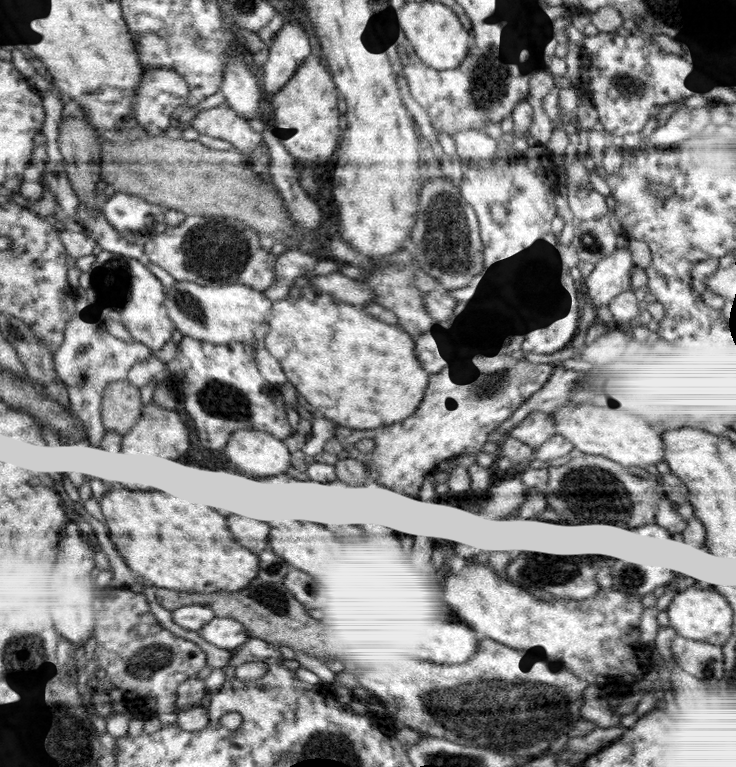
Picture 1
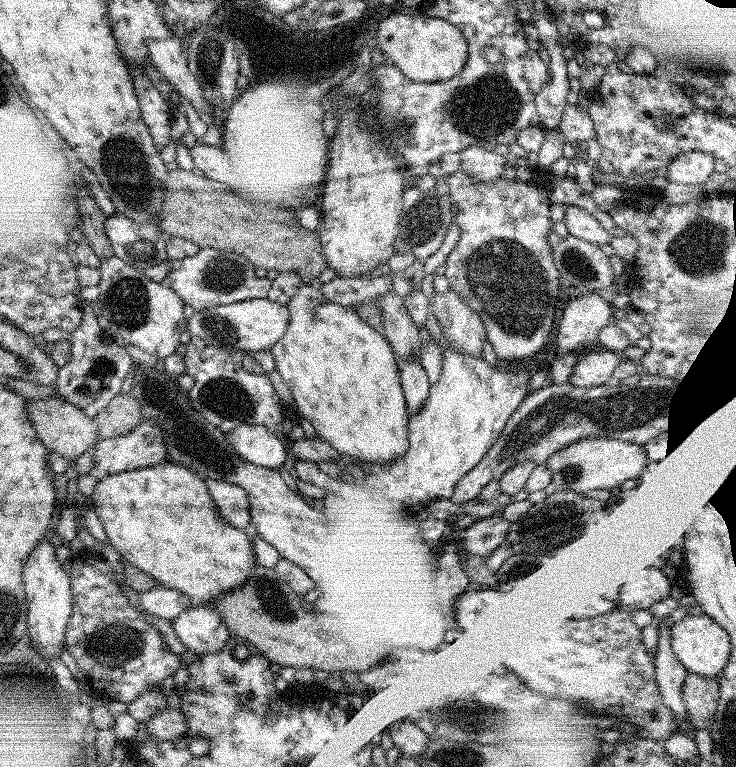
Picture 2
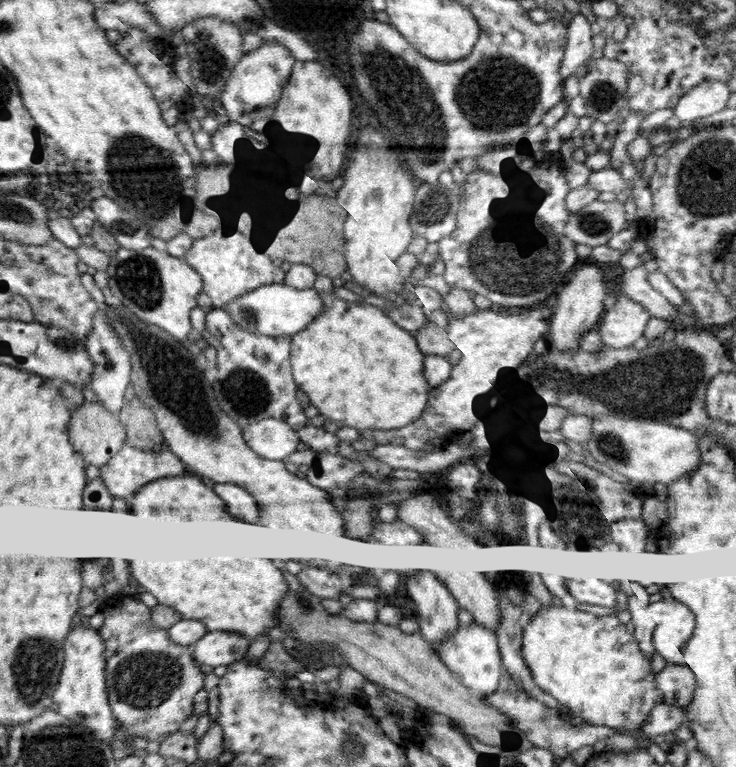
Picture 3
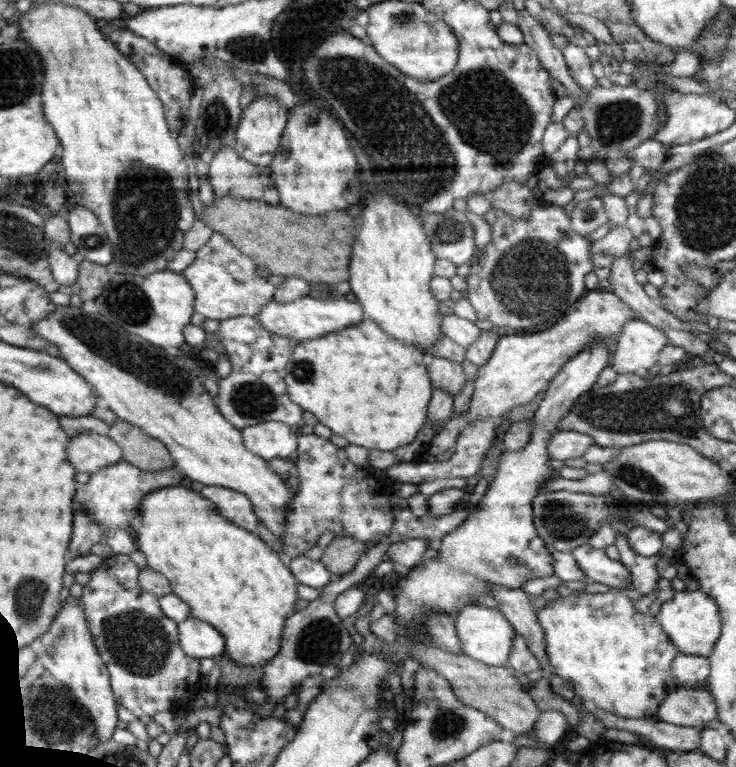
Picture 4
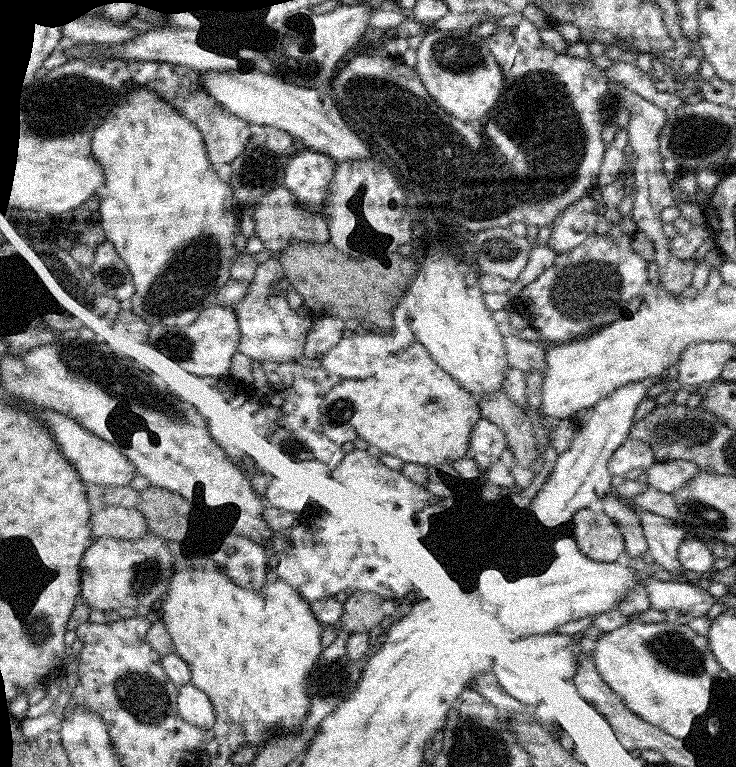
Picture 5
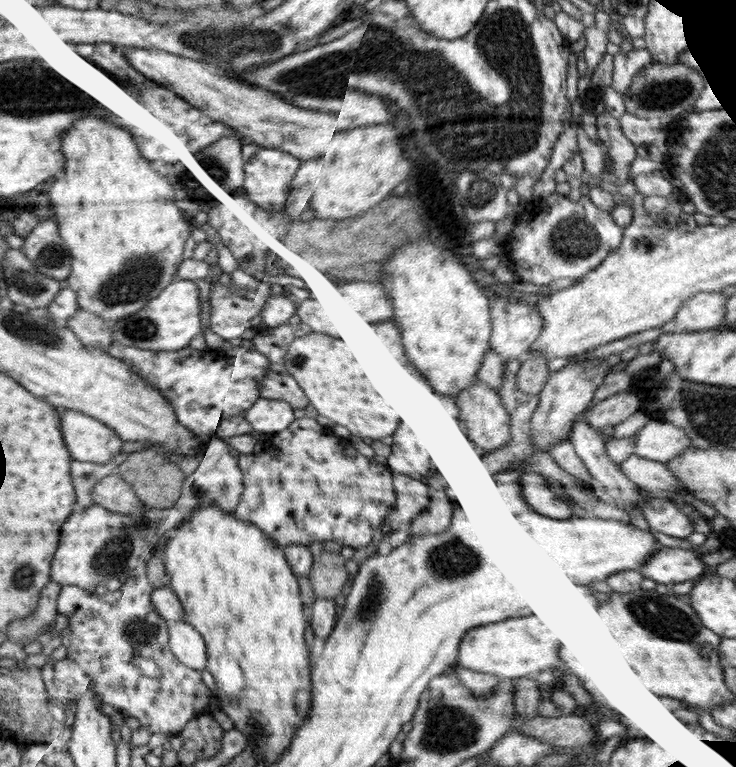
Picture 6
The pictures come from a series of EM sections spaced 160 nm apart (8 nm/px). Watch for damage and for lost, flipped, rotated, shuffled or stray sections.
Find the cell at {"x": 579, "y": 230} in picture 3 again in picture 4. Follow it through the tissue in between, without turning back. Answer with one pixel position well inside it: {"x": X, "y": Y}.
{"x": 616, "y": 243}

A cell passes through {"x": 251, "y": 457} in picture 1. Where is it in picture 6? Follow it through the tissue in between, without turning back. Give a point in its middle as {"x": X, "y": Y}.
{"x": 267, "y": 416}

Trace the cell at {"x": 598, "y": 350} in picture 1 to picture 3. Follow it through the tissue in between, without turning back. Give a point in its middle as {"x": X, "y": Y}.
{"x": 626, "y": 323}

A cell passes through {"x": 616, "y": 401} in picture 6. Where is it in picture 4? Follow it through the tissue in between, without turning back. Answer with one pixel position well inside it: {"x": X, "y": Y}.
{"x": 563, "y": 446}

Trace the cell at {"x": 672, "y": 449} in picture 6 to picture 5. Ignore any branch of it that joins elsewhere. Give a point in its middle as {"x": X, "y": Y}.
{"x": 668, "y": 478}

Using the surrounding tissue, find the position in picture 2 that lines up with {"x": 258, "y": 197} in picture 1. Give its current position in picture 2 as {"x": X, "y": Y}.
{"x": 252, "y": 222}

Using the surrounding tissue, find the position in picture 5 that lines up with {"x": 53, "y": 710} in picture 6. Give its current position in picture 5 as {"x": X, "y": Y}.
{"x": 66, "y": 752}

